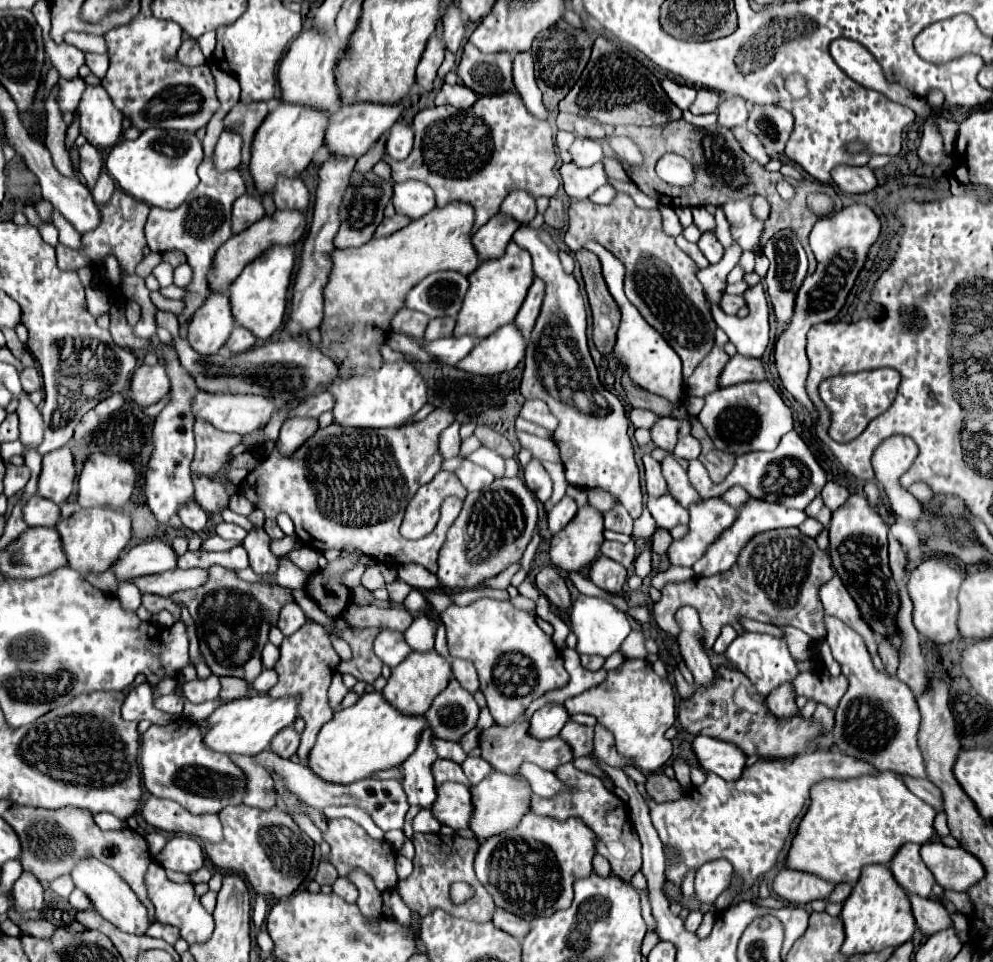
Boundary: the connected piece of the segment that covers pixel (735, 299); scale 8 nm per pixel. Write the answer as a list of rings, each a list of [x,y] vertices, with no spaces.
[[[725,293],[725,295],[721,297],[721,303],[719,303],[719,305],[721,305],[721,309],[723,309],[725,313],[735,315],[737,309],[745,305],[745,301],[743,301],[743,295],[729,295],[729,293]]]

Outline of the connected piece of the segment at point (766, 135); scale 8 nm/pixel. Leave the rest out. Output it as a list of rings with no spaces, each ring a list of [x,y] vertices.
[[[753,105],[747,129],[755,133],[765,145],[767,153],[783,153],[785,143],[793,131],[793,115],[777,105]]]

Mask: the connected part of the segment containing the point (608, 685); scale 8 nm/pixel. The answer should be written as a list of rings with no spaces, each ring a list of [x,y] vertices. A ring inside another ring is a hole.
[[[627,659],[623,661],[623,665],[619,665],[617,669],[609,671],[607,679],[601,685],[595,685],[583,693],[579,693],[577,697],[571,697],[565,701],[565,709],[569,711],[569,715],[575,713],[587,713],[597,717],[597,721],[609,729],[615,737],[615,747],[623,757],[631,757],[633,765],[637,769],[641,769],[643,773],[647,771],[655,771],[659,767],[663,767],[667,763],[667,759],[671,757],[671,741],[665,739],[665,731],[675,723],[677,719],[677,709],[675,709],[675,689],[671,685],[671,681],[661,679],[651,663],[647,659]]]

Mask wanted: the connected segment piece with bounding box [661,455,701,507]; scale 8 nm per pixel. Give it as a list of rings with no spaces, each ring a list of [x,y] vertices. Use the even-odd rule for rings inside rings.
[[[667,455],[661,461],[661,471],[663,471],[663,477],[665,477],[667,485],[669,485],[669,493],[673,495],[673,499],[677,503],[681,503],[683,507],[689,507],[691,503],[701,499],[697,495],[697,491],[693,491],[693,487],[689,485],[685,469],[677,463],[677,459],[673,455]]]

